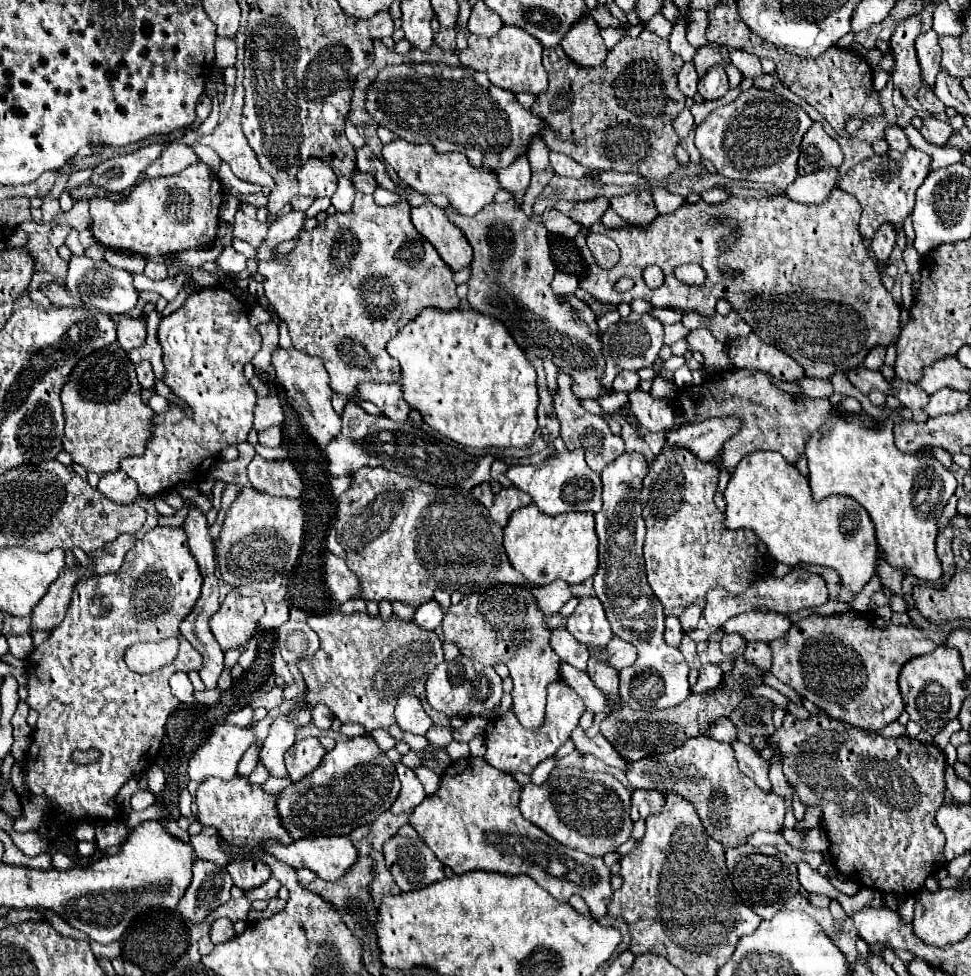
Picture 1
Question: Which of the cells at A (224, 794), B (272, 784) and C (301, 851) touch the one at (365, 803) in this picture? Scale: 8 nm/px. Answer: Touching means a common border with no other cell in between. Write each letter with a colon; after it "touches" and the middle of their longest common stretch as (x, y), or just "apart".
A: touches (280, 819)
B: touches (284, 788)
C: touches (320, 836)

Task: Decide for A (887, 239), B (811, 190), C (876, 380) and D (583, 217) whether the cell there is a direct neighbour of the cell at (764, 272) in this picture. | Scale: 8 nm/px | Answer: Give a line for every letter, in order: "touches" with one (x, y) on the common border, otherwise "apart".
A: touches (877, 266)
B: touches (810, 204)
C: touches (854, 367)
D: touches (591, 226)

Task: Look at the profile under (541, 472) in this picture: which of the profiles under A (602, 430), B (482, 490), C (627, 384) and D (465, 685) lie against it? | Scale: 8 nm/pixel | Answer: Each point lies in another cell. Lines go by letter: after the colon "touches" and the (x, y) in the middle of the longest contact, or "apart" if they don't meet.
A: touches (585, 459)
B: apart
C: apart
D: apart

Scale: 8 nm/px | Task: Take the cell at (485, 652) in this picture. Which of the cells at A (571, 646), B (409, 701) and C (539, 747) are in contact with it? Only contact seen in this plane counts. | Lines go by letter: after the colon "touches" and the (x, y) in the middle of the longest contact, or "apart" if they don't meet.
A: touches (552, 647)
B: apart
C: touches (545, 711)

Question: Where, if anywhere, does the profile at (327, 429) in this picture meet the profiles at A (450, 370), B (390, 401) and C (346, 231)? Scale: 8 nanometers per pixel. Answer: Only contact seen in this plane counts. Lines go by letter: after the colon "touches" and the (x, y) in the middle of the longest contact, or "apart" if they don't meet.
A: apart
B: apart
C: touches (322, 365)

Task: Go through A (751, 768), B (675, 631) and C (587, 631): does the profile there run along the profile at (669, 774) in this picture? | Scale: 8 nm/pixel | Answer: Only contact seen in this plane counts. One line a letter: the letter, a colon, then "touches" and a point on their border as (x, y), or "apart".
A: touches (746, 774)
B: apart
C: apart

